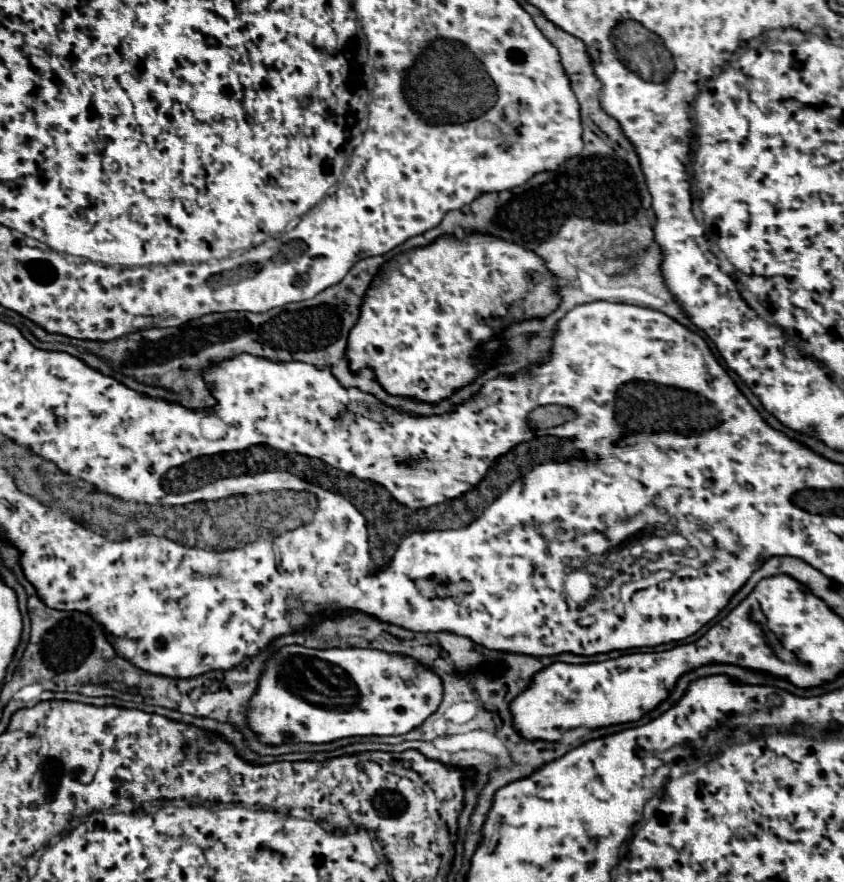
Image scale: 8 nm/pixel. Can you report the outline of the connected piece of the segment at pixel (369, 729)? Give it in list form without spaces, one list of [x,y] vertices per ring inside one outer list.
[[[285,645],[267,661],[259,687],[245,709],[247,727],[265,745],[285,743],[331,743],[343,737],[367,735],[403,735],[419,727],[437,711],[443,695],[441,679],[403,655],[389,655],[375,649],[307,649],[303,645]]]

